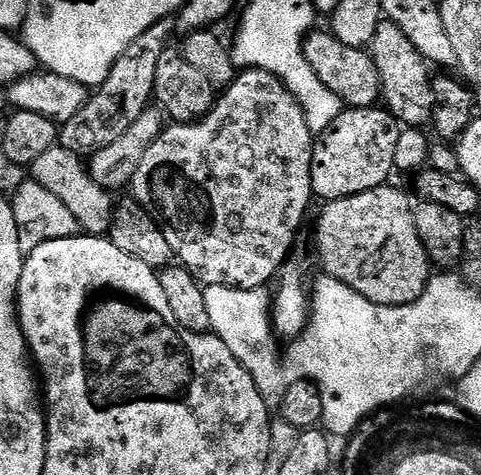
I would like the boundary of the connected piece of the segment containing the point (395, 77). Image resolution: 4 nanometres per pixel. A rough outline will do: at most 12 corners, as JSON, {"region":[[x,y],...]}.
{"region":[[383,19],[368,46],[387,111],[405,127],[434,112],[432,72]]}

